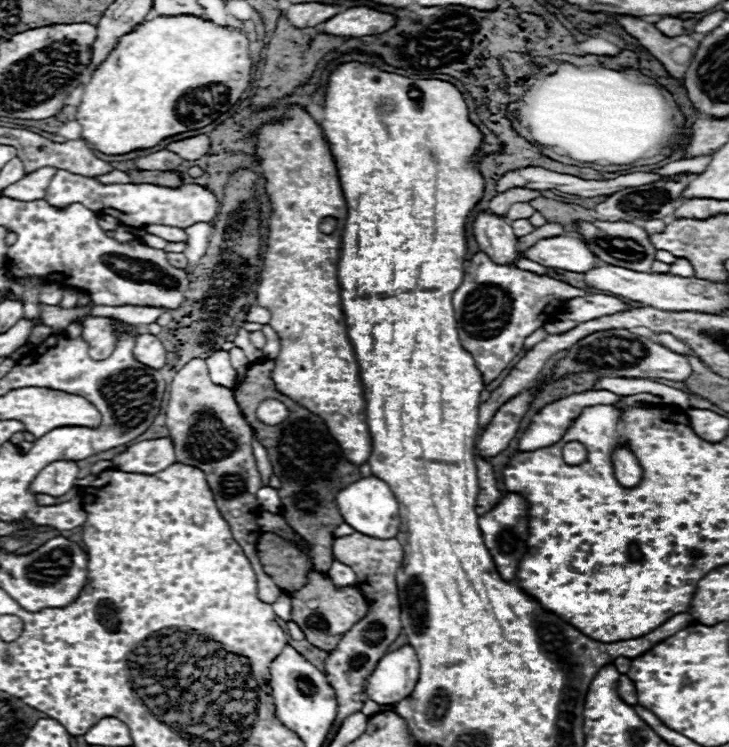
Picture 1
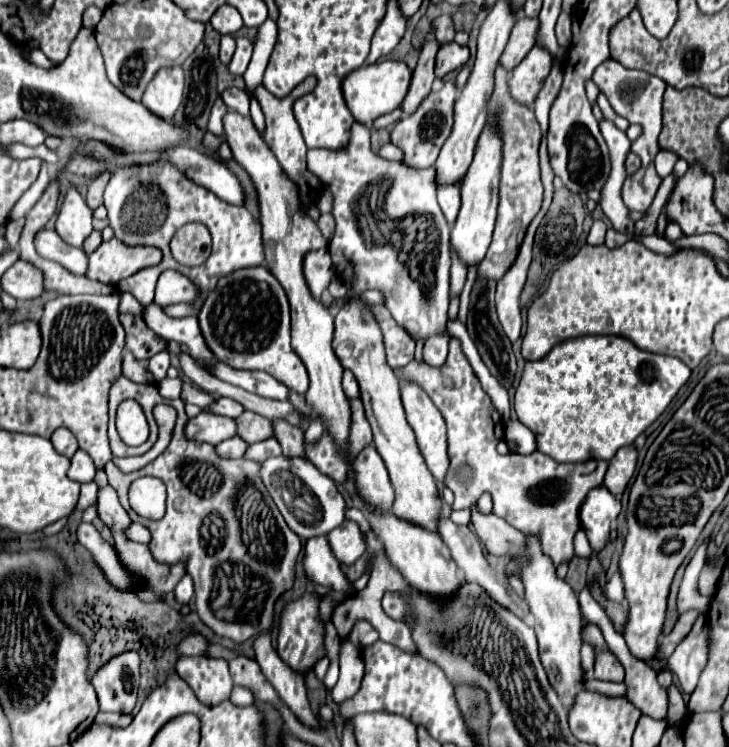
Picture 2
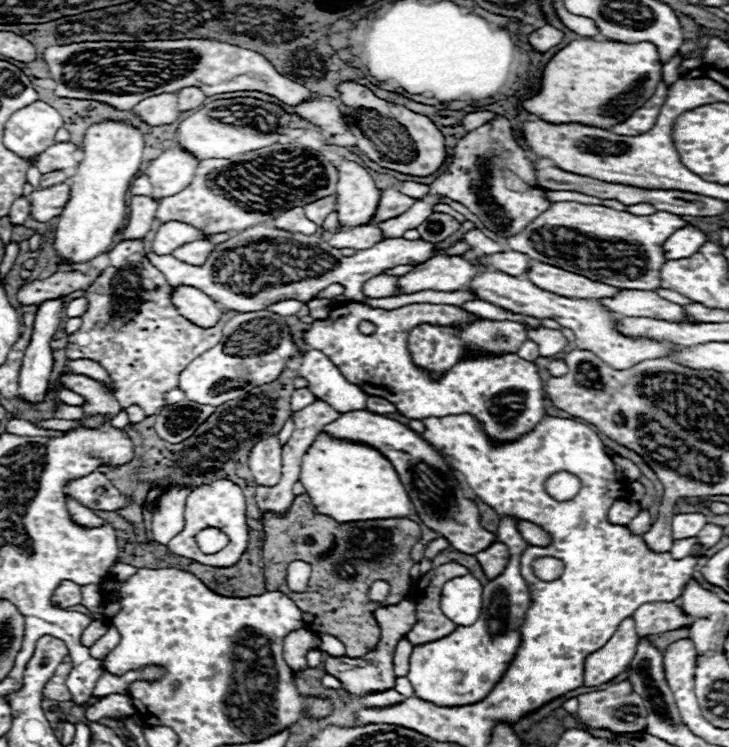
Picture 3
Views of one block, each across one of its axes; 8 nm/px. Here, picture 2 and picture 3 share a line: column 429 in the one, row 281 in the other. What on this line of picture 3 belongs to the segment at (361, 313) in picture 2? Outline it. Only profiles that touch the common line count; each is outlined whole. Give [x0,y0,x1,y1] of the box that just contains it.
[468,272,674,370]

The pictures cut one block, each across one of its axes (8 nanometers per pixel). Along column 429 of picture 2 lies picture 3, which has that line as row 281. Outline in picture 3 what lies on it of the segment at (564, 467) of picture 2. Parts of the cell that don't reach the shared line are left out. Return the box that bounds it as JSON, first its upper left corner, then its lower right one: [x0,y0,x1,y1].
[362,274,396,298]

